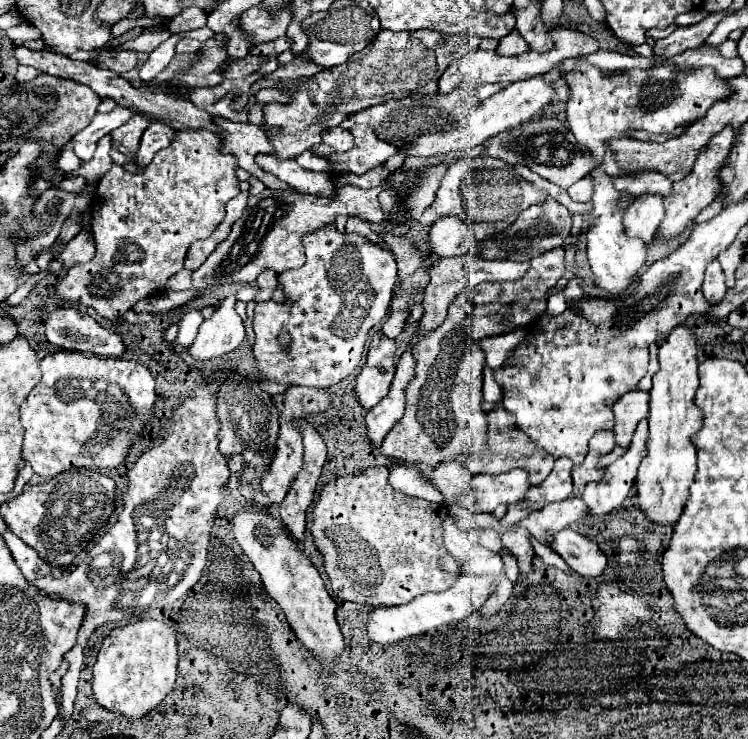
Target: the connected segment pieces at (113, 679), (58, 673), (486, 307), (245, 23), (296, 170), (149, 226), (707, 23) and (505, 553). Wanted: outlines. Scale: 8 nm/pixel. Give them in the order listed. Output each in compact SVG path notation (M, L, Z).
M136 621L124 627L112 627L110 633L104 637L102 647L98 651L98 661L92 669L92 691L94 701L112 713L124 717L144 717L152 709L156 709L164 697L172 691L176 681L176 663L178 663L178 649L176 649L176 629L164 621Z
M62 661L60 663L60 667L50 675L50 683L52 683L52 689L54 689L54 693L56 693L56 705L58 705L58 719L64 719L64 715L62 715L62 693L60 693L60 679L64 677L64 673L68 671L68 663L66 661Z
M552 249L552 251L536 257L532 261L532 267L528 269L528 273L510 285L510 289L512 289L508 295L510 299L482 303L478 307L472 307L470 305L472 293L460 293L450 303L448 315L442 321L442 325L438 325L436 329L426 333L422 337L422 341L418 341L412 347L416 367L414 367L414 377L410 379L410 383L404 389L406 413L394 425L394 429L384 437L382 447L380 447L380 453L384 457L392 457L404 465L412 465L426 475L444 461L464 461L464 457L468 457L468 455L488 451L488 445L486 445L488 425L486 425L486 413L482 409L482 369L486 367L486 359L484 359L484 351L480 349L478 341L484 337L502 335L502 333L514 331L518 327L526 327L526 325L534 323L536 317L540 317L540 313L546 309L546 301L544 301L546 293L558 283L562 273L564 273L564 251Z
M288 3L280 9L280 13L274 13L274 15L270 15L264 9L250 7L244 13L240 13L236 21L238 21L238 27L248 35L248 41L256 45L256 43L272 41L276 37L284 37L290 19L292 19L292 13Z
M256 155L256 163L278 177L280 181L288 183L292 189L300 193L308 193L314 197L334 197L336 185L332 183L330 173L316 173L302 169L296 161L276 161L272 155Z
M178 129L170 147L156 153L154 161L140 173L128 173L120 165L112 165L110 171L98 181L94 199L92 235L96 243L96 255L90 263L74 265L64 281L58 285L58 297L76 301L96 309L104 319L116 321L136 301L162 291L166 281L184 267L186 251L198 239L206 239L222 223L226 203L240 193L236 179L236 159L218 151L220 139L206 129Z
M722 11L708 15L704 21L690 25L690 27L678 27L672 35L658 39L654 43L654 57L674 57L686 49L694 49L704 45L708 35L714 31L718 21L726 17Z
M506 548L502 550L501 555L504 562L505 575L514 584L519 576L518 561L513 553Z

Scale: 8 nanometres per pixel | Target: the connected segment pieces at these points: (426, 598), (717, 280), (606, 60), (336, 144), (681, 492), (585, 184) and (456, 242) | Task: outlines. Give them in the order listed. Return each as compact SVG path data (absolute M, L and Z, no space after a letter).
M464 573L458 577L458 581L448 587L446 591L440 593L424 593L410 603L396 605L396 607L378 607L368 613L368 625L366 625L366 635L368 639L374 641L384 641L394 643L402 639L412 639L416 635L424 635L436 629L446 629L450 625L456 625L464 621L468 615L476 613L488 597L494 593L496 581L492 575L474 575L474 573Z
M712 261L708 267L706 267L706 277L704 277L704 299L712 305L720 303L724 299L724 293L726 293L726 285L724 285L724 273L720 269L720 263L718 261Z
M598 51L586 57L590 63L598 65L604 71L618 71L618 69L646 69L646 67L654 67L652 59L644 59L640 55L622 55L622 53L614 53L614 51Z
M332 127L324 131L322 143L312 147L314 155L328 155L328 153L344 153L348 149L352 149L352 135L348 131L344 131L342 127Z
M684 325L672 329L668 341L660 347L660 369L654 375L654 387L650 391L650 435L648 435L648 455L640 463L636 475L638 507L644 515L658 525L674 525L686 499L690 495L690 485L696 473L696 449L692 445L692 435L700 429L700 409L694 405L694 395L698 389L698 345L694 333Z
M584 175L580 181L576 181L570 189L568 189L568 195L574 199L574 201L590 201L592 199L592 177L590 175Z
M442 217L438 219L428 237L430 253L438 257L458 257L466 255L472 241L472 233L464 221L458 217Z

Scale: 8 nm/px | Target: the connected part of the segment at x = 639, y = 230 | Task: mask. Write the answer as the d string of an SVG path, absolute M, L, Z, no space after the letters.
M640 195L632 207L626 209L624 213L624 233L628 237L638 237L646 245L656 235L656 229L660 221L664 219L664 197L662 195Z

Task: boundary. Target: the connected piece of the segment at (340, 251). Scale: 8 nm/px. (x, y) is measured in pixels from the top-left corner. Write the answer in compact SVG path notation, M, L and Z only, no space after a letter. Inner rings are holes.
M334 223L324 225L308 235L304 235L304 253L306 263L300 269L288 269L278 273L278 285L284 291L284 301L268 301L262 305L256 305L254 309L254 331L256 331L256 343L254 343L254 359L258 369L258 387L266 391L268 395L280 395L286 387L286 383L292 381L292 385L308 385L308 387L332 387L344 377L348 377L356 365L362 359L364 343L368 337L368 331L378 325L384 315L390 309L392 291L398 281L398 267L390 253L378 249L372 245L366 237L358 233L342 233L336 229ZM288 331L292 337L292 347L288 353L280 351L278 347L278 333Z

